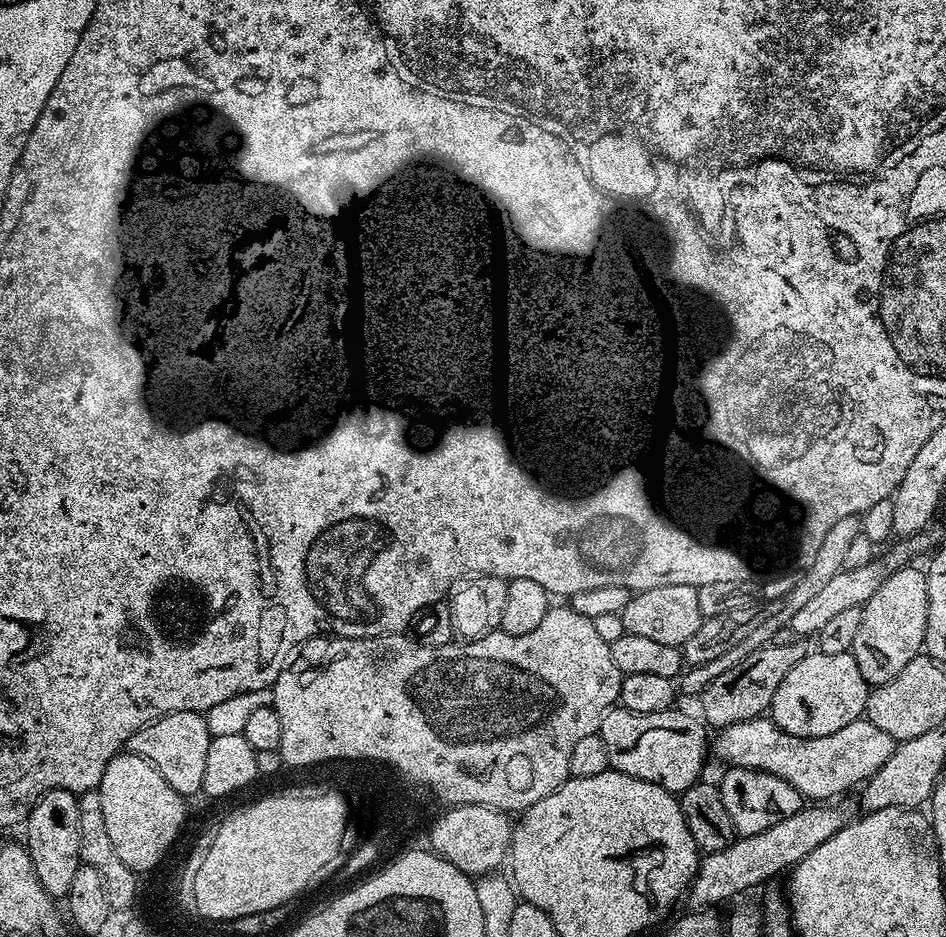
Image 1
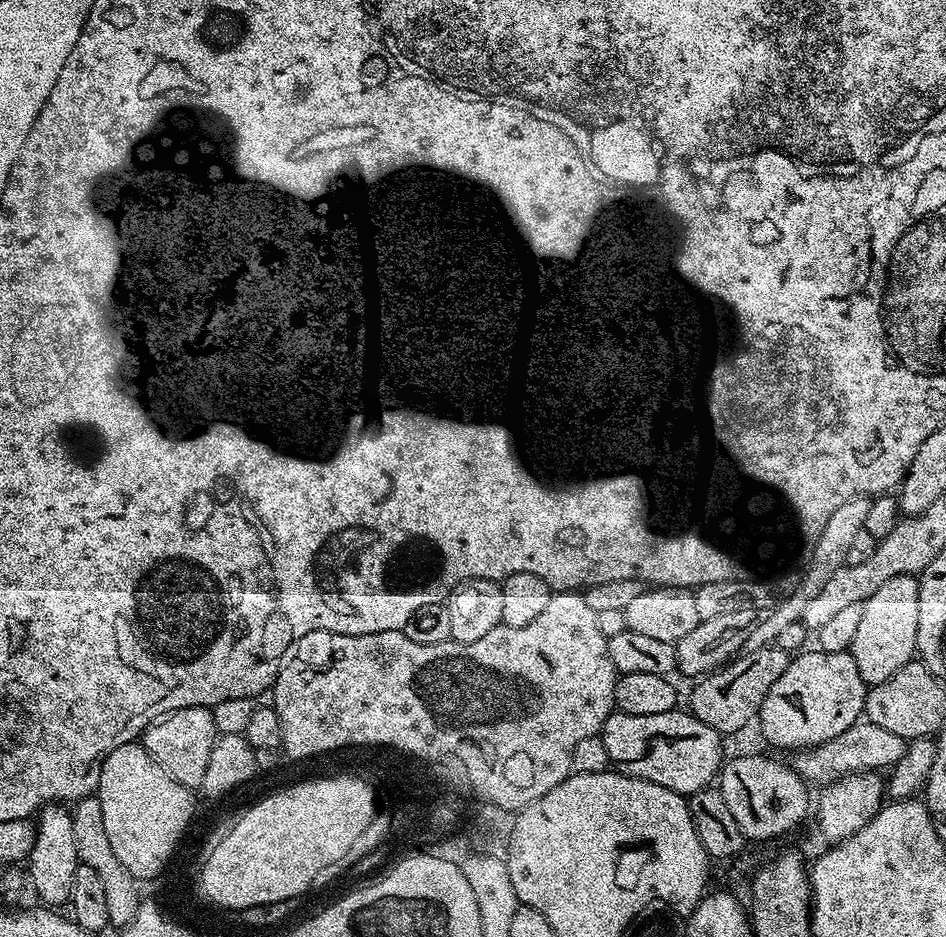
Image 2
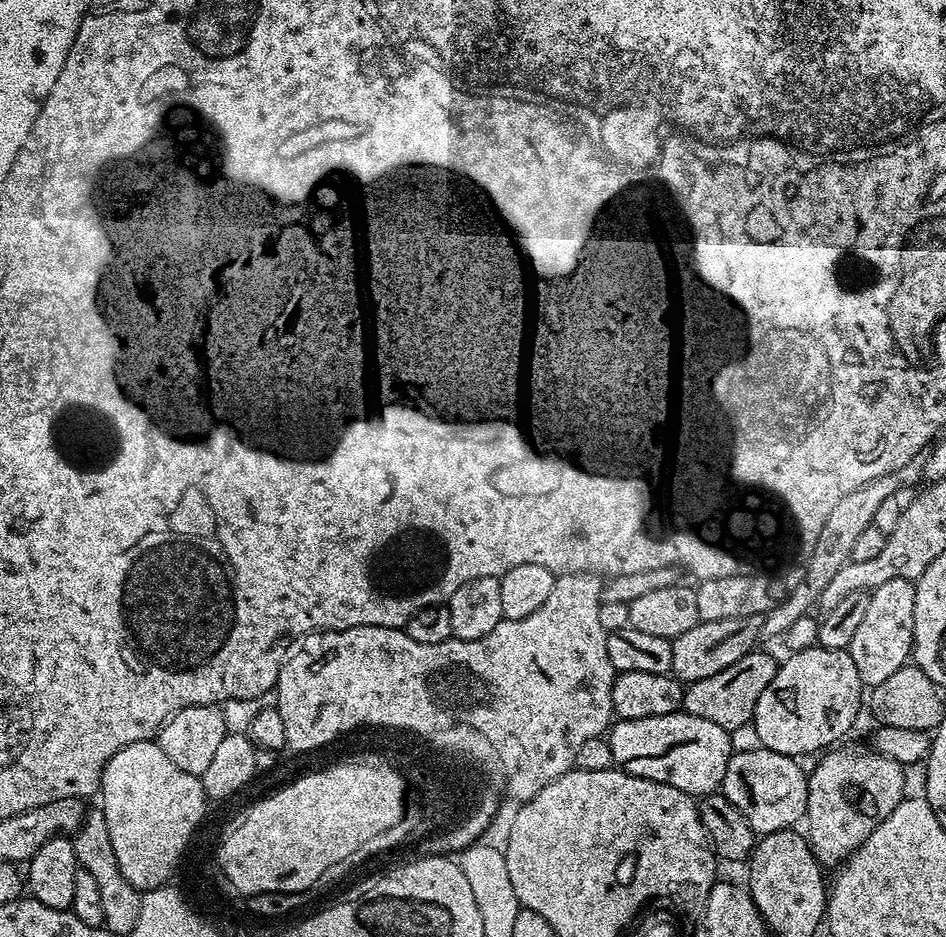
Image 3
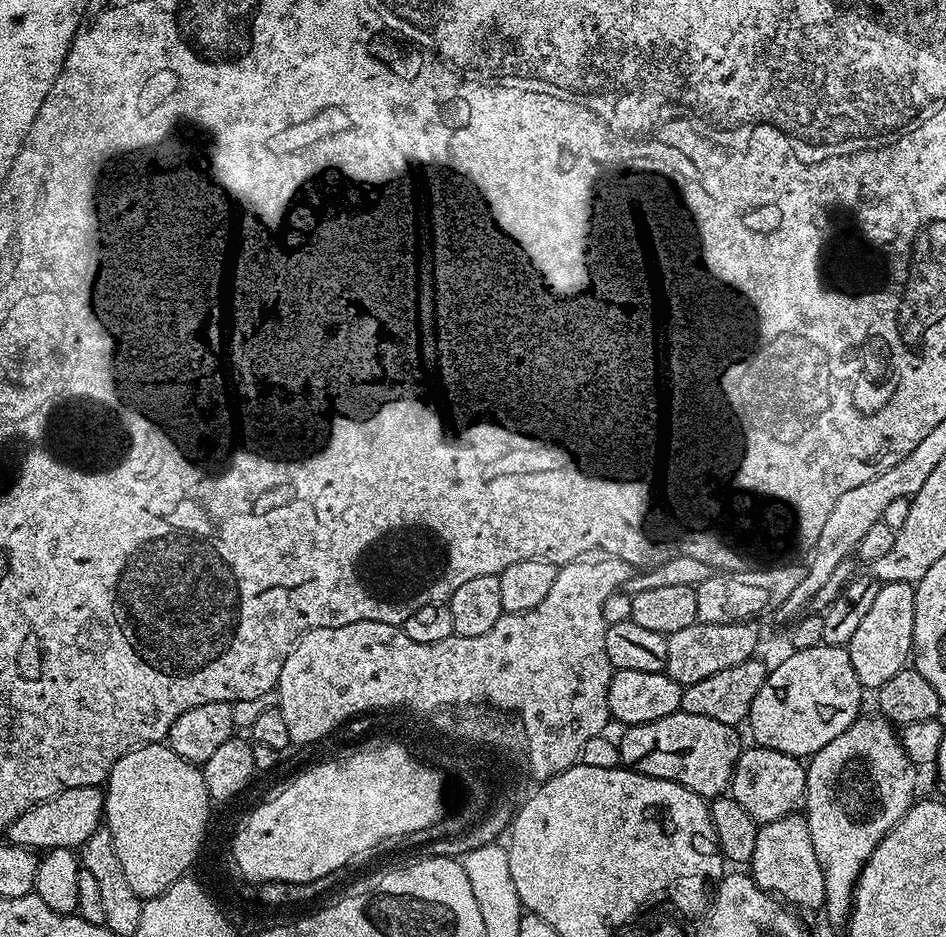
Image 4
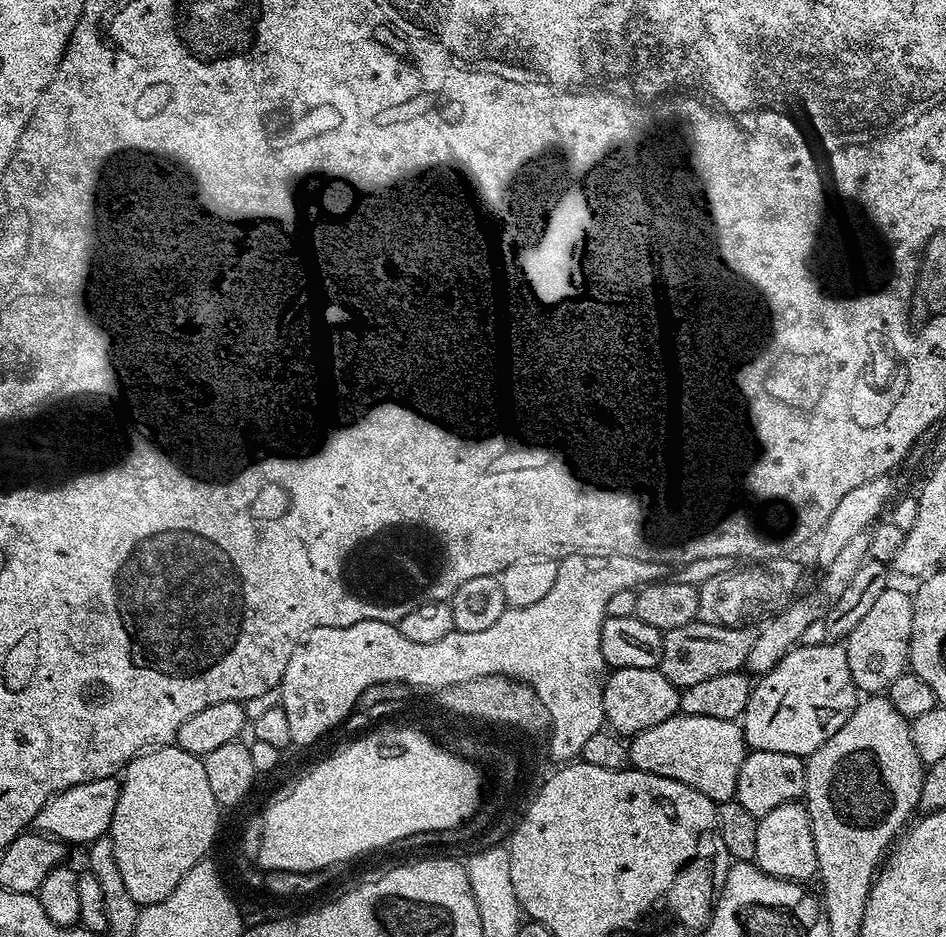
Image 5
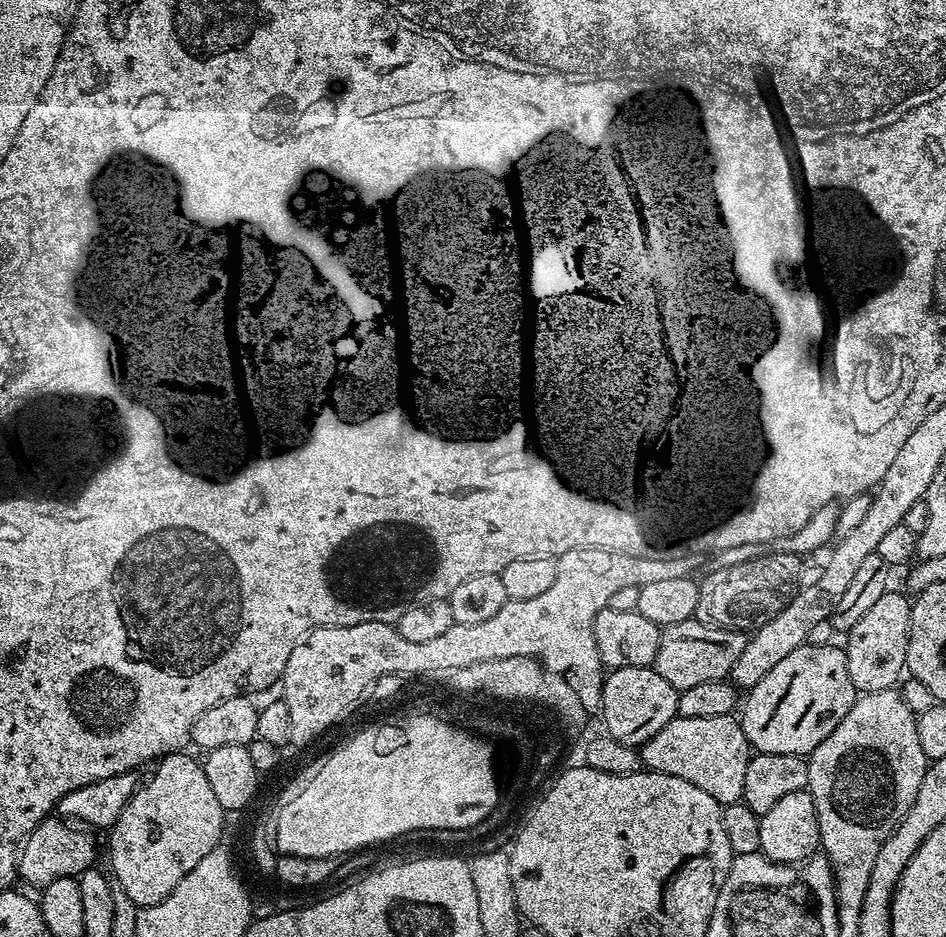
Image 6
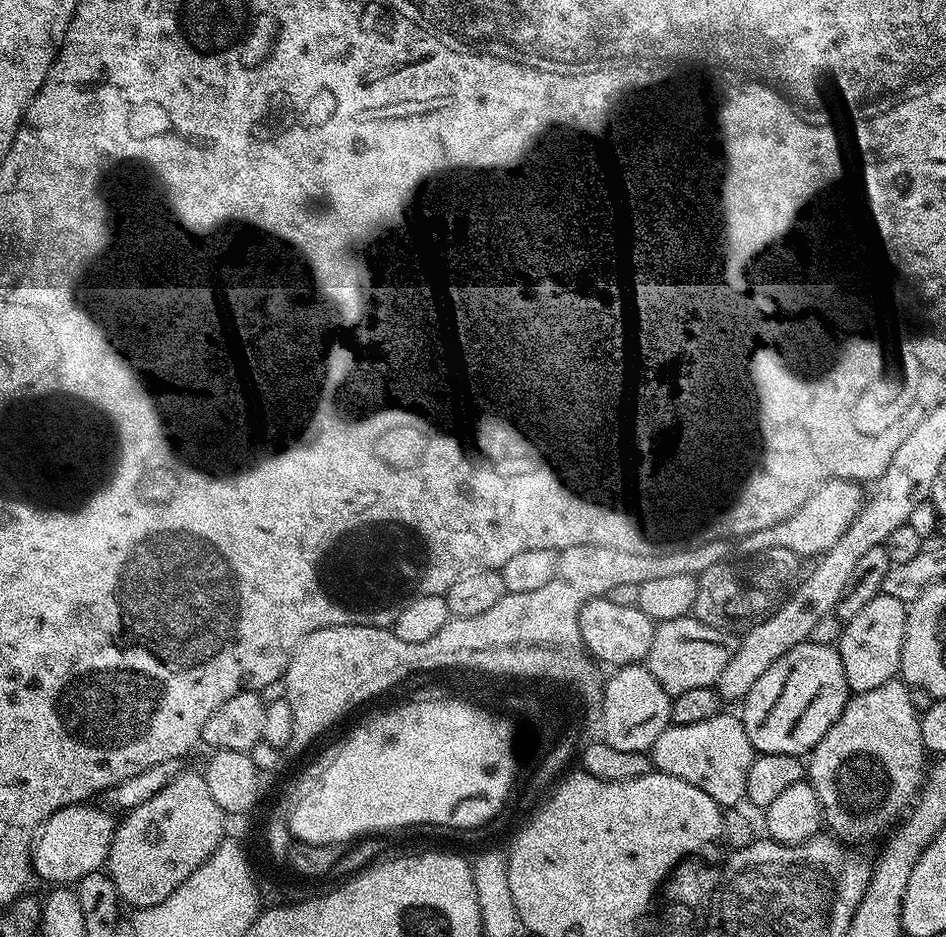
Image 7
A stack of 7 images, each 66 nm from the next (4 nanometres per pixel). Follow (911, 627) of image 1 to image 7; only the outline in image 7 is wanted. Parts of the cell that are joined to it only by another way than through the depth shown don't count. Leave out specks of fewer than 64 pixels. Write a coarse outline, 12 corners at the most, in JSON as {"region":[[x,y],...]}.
{"region":[[870,598],[838,651],[853,693],[897,679],[905,601]]}

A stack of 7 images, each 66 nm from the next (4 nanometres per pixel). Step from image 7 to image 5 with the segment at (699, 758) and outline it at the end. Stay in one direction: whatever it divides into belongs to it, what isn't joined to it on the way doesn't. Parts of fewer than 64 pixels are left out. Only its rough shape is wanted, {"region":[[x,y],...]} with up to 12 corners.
{"region":[[677,714],[631,737],[637,772],[735,797],[735,720]]}

